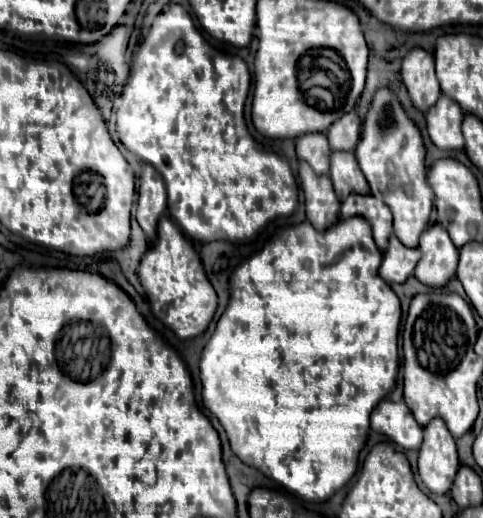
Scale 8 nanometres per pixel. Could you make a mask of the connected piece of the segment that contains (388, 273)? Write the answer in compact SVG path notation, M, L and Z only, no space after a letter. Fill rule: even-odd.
M390 236L390 244L388 250L384 252L384 260L378 274L386 282L402 284L406 282L408 276L412 276L418 260L420 260L418 248L406 248L396 236Z

